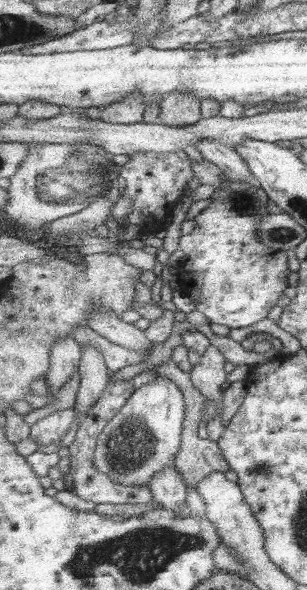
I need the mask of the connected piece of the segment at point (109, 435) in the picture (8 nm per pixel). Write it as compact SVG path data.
M158 377L140 386L100 434L95 466L118 484L149 486L156 474L175 463L183 446L186 413L184 392L171 378Z

